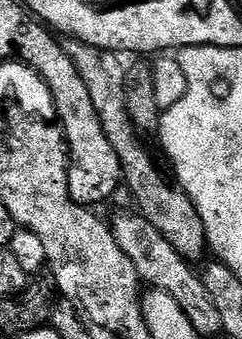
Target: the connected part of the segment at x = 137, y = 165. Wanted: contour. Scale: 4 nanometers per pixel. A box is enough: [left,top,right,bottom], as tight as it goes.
[64,39,208,262]

